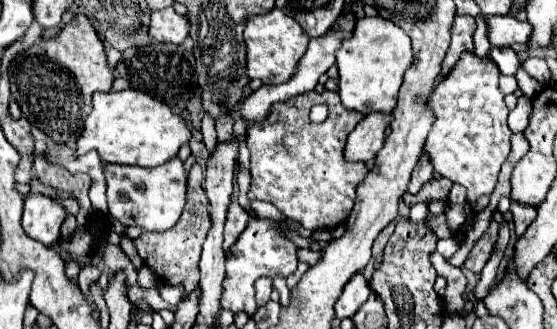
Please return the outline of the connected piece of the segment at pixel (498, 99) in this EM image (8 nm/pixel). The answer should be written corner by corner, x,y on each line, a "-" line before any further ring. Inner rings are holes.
464,52
454,70
434,88
434,94
430,96
430,112
434,114
434,124
430,128
430,134
426,136
426,146
422,154
430,158
430,164
440,176
462,184
468,190
470,204
474,204
476,198
482,194
492,194
500,166
510,154
512,132
508,128
508,108
504,104
504,94
498,88
498,78
500,72
490,58
480,60
472,52

